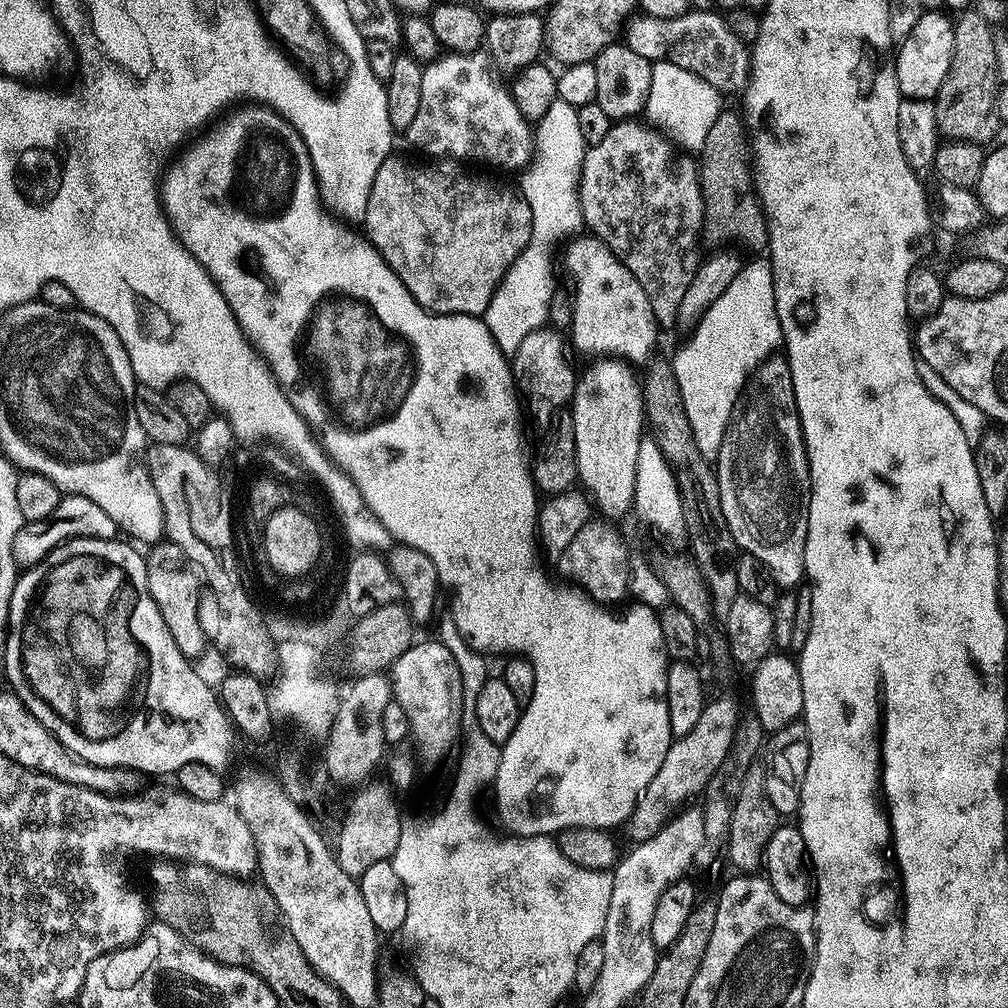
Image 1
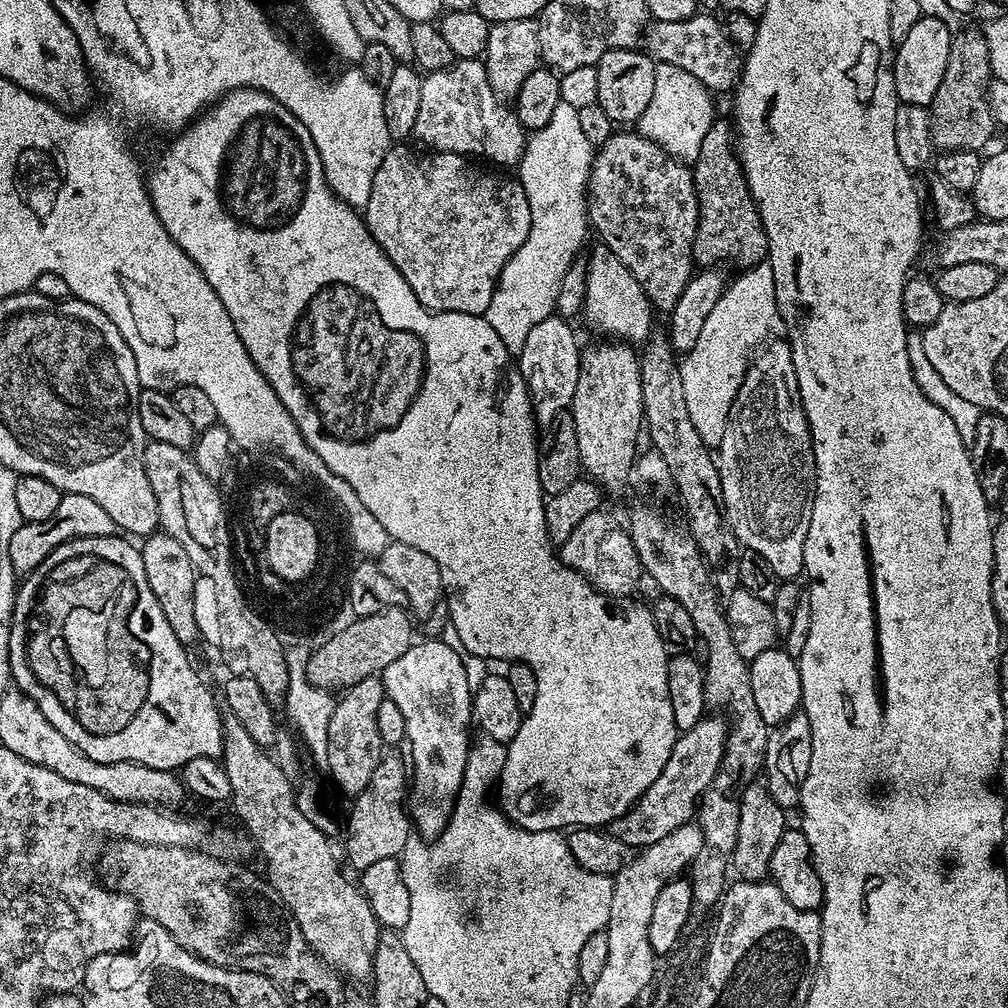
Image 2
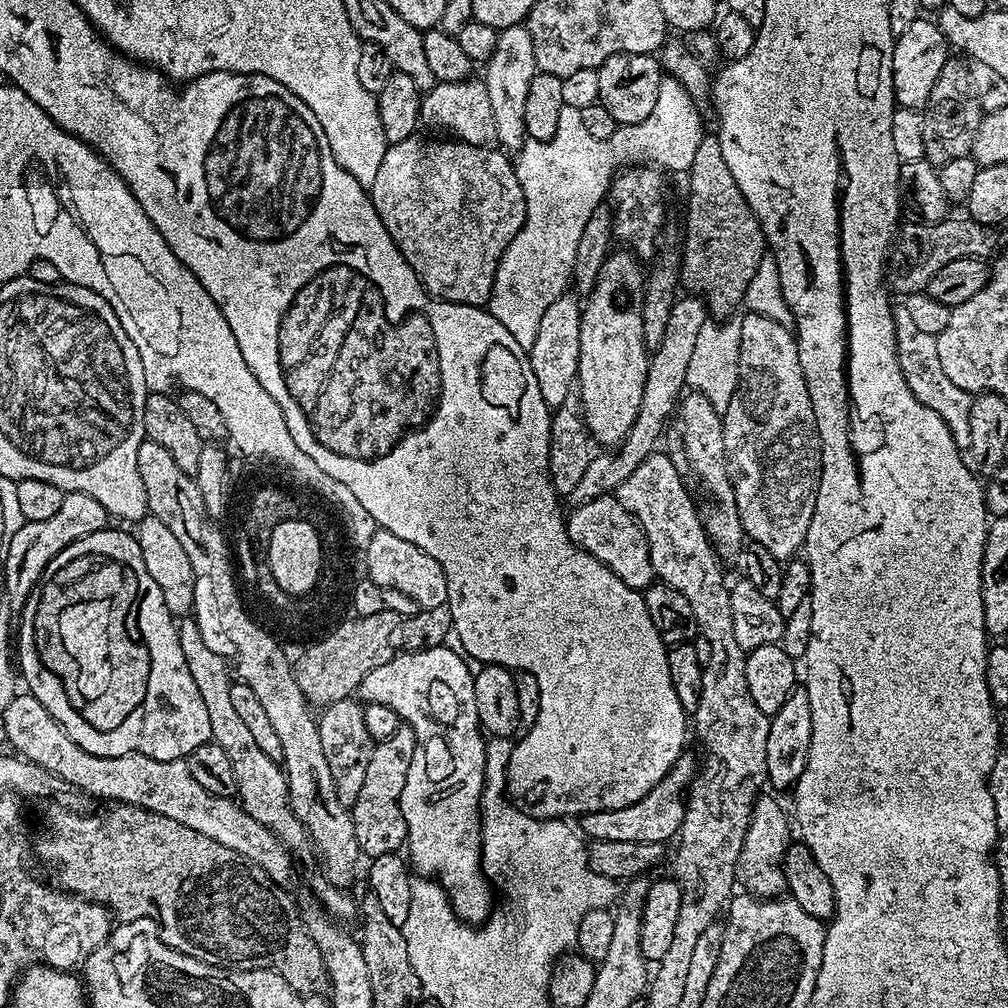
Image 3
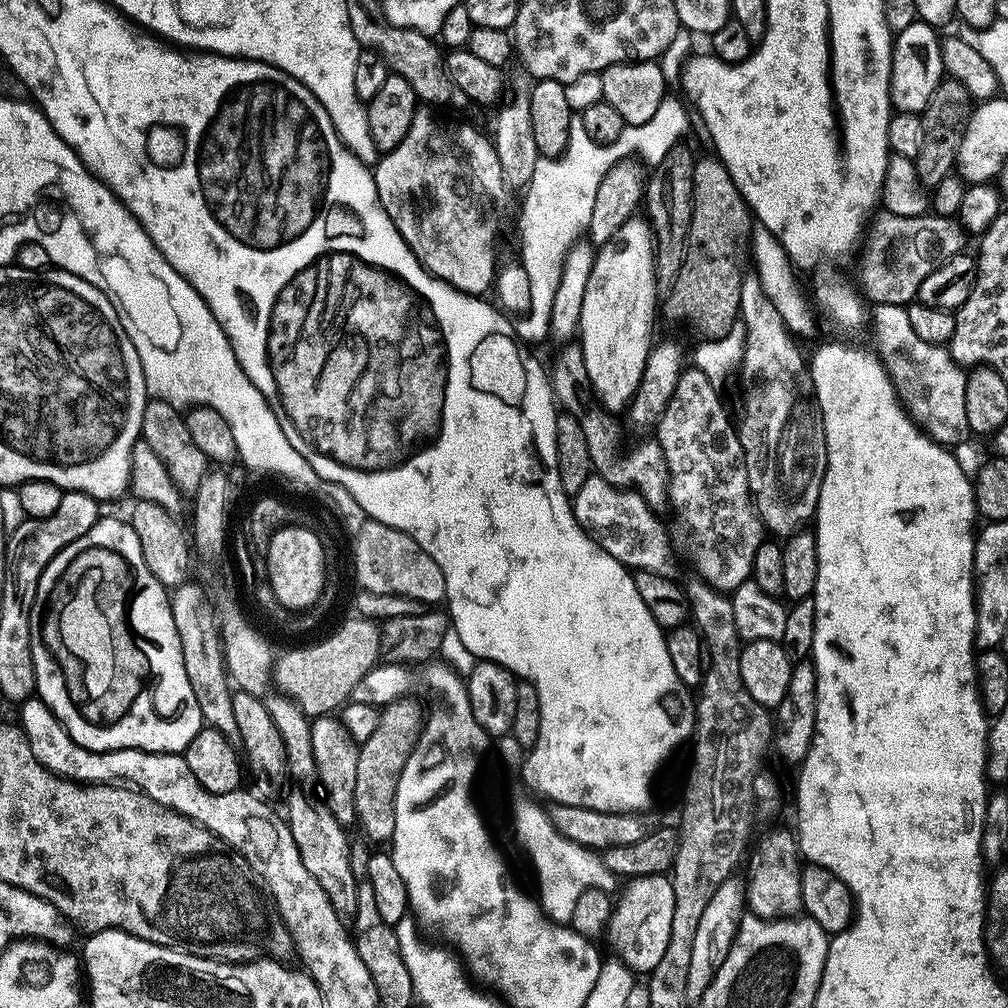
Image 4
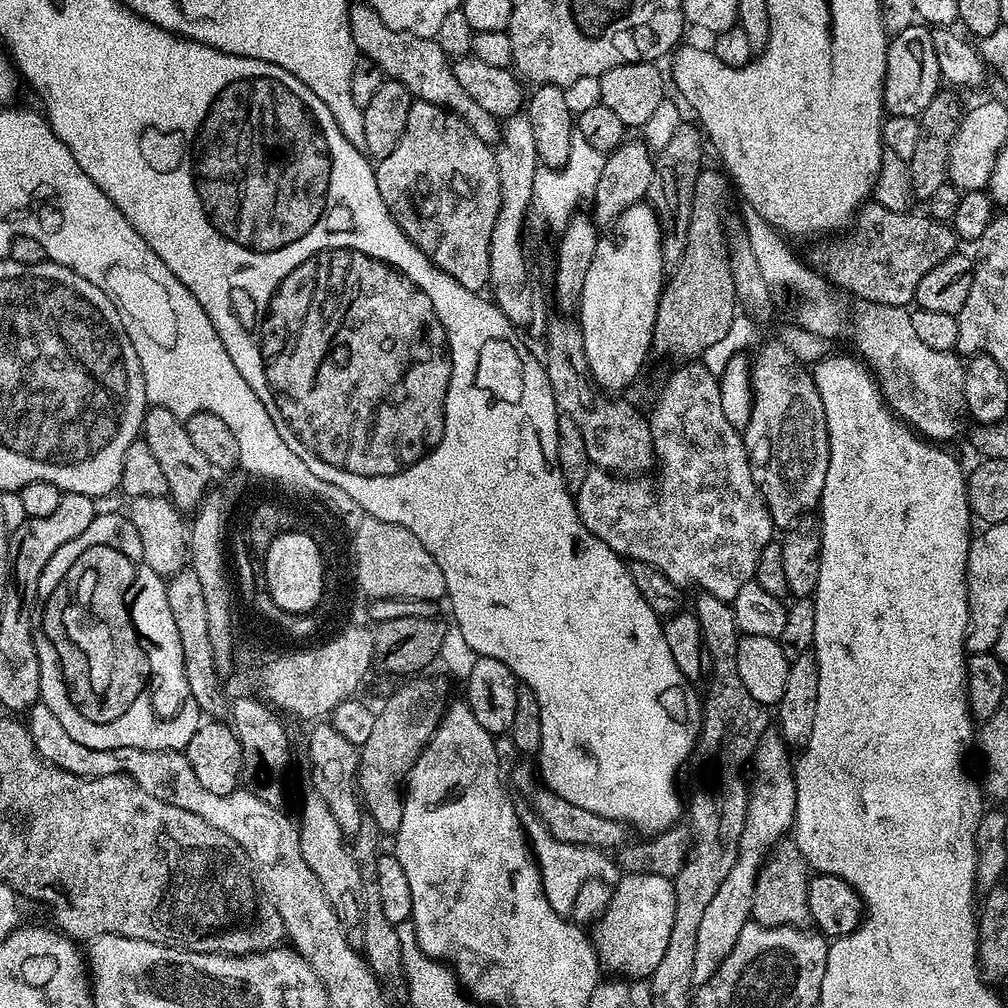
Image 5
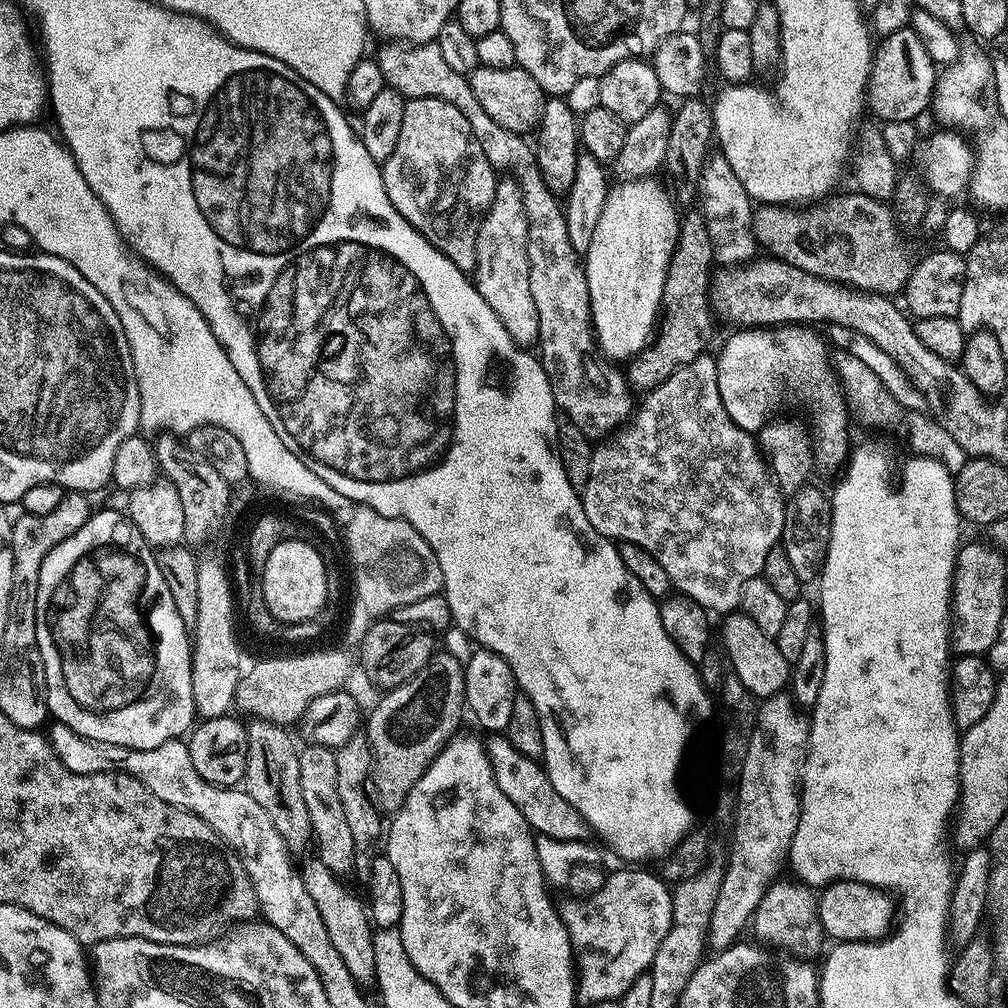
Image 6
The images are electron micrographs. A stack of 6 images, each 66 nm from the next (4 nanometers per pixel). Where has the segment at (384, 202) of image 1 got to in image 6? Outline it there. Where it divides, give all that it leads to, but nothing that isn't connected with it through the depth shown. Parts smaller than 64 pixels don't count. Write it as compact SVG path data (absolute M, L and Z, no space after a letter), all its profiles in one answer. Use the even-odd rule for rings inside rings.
M442 98L405 99L398 144L382 164L382 171L394 210L446 254L458 270L475 273L476 235L484 213L492 205L498 173L482 154L482 146L478 146L470 122L462 118L462 110L442 102Z

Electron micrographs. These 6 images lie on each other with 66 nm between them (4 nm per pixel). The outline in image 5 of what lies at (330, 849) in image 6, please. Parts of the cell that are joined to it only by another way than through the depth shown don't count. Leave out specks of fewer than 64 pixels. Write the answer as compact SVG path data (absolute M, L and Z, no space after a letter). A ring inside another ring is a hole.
M320 722L313 728L316 729L308 736L308 764L312 767L311 787L324 800L330 814L334 816L334 822L338 822L345 837L352 838L362 819L362 805L356 787L356 769L360 767L360 753L357 745L346 742L346 738L342 738L342 734L338 734L338 730L334 730L331 723Z

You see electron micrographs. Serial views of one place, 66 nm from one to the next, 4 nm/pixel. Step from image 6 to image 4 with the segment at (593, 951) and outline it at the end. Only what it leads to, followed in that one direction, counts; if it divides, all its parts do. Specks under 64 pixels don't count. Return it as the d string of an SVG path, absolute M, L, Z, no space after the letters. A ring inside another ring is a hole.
M667 875L634 877L623 885L612 910L612 919L606 931L618 948L619 957L633 973L650 974L670 943L670 925L674 919L674 886Z

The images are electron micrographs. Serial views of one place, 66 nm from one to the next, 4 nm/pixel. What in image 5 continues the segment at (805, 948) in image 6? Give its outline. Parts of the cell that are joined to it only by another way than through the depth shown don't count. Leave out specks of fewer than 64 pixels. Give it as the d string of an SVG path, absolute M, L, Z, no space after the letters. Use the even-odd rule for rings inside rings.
M785 838L778 841L760 865L760 872L756 876L751 919L768 928L803 925L809 919L808 871L808 864L798 850L795 839Z

